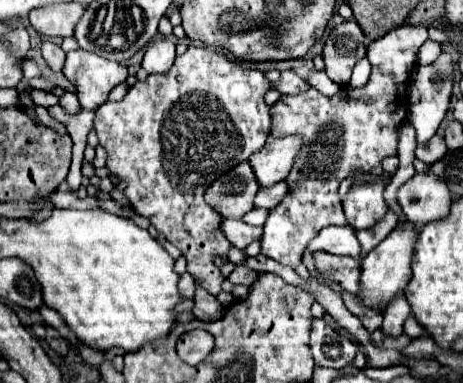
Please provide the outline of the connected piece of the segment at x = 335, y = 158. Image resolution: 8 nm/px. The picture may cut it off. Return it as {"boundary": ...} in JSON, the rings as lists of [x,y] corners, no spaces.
{"boundary":[[[403,25],[393,29],[391,33],[375,39],[373,43],[367,45],[367,59],[373,67],[369,81],[359,87],[343,87],[337,95],[325,97],[317,89],[307,89],[299,95],[283,95],[273,107],[271,107],[271,135],[273,137],[287,137],[287,135],[301,135],[303,137],[303,147],[295,157],[295,163],[291,167],[289,177],[285,179],[289,191],[283,201],[269,211],[267,223],[265,223],[265,233],[261,237],[261,253],[269,259],[279,261],[281,265],[297,267],[301,263],[301,253],[305,251],[307,243],[327,225],[347,225],[347,219],[343,215],[341,199],[339,199],[339,185],[347,175],[353,173],[369,173],[369,175],[379,175],[383,173],[381,161],[385,157],[397,155],[397,137],[399,137],[399,127],[407,119],[409,113],[409,85],[411,85],[411,75],[417,67],[417,51],[419,47],[427,41],[427,27],[423,25]]]}

